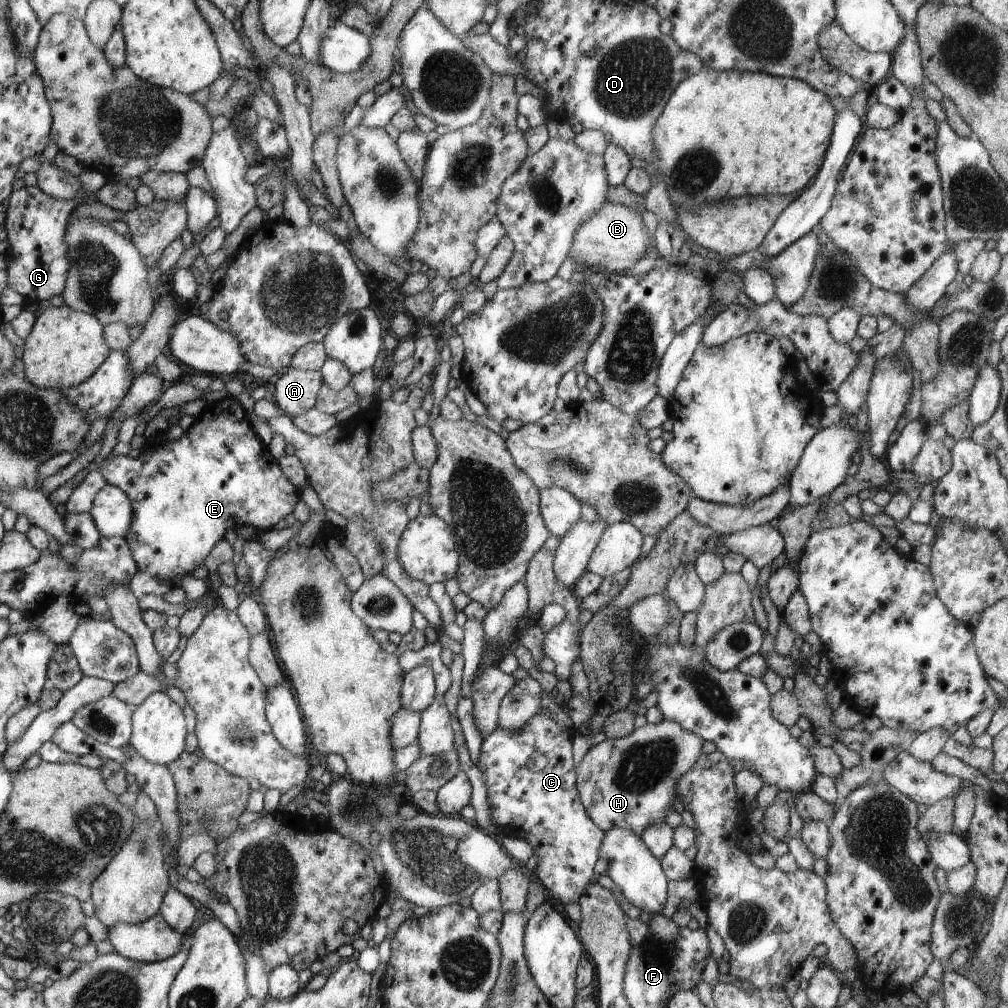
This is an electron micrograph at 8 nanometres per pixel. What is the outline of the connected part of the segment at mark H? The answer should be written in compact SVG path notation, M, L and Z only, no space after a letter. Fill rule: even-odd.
M665 718L658 723L647 723L634 729L628 736L619 739L606 739L593 747L577 764L577 791L588 816L604 832L614 827L629 828L636 834L648 826L665 822L667 811L678 798L675 789L678 779L694 766L702 754L702 737L684 730L679 724Z

